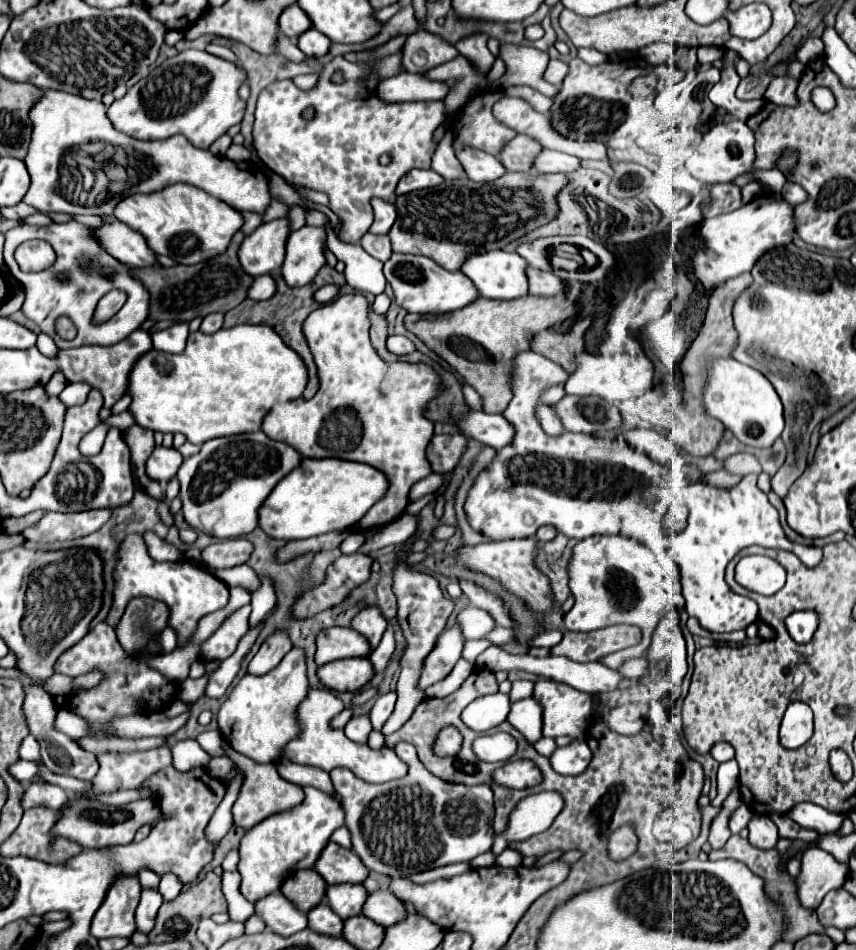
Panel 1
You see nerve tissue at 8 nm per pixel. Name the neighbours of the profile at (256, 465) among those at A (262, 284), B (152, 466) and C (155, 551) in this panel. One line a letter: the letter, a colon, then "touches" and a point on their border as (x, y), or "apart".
A: apart
B: touches (179, 467)
C: apart

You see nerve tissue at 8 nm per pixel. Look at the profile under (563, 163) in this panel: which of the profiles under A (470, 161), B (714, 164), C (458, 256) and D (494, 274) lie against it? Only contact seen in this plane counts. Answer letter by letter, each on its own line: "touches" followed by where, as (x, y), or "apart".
A: apart
B: apart
C: touches (541, 173)
D: apart

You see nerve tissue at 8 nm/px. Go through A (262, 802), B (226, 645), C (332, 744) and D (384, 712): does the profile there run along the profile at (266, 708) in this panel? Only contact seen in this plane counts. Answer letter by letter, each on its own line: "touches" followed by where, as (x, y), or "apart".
A: touches (244, 755)
B: apart
C: touches (298, 722)
D: apart

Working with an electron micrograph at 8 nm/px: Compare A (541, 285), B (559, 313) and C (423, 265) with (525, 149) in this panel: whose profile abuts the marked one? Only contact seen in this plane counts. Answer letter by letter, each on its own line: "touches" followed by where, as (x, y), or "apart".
A: apart
B: apart
C: apart

